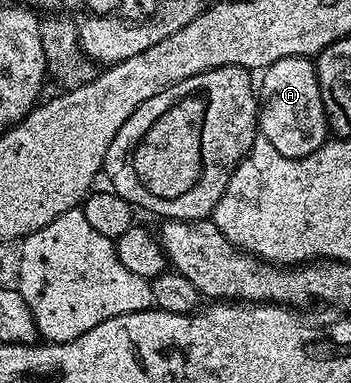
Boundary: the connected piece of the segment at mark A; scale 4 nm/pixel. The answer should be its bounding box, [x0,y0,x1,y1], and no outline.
[257,56,329,160]

